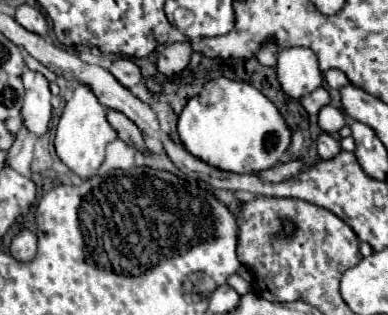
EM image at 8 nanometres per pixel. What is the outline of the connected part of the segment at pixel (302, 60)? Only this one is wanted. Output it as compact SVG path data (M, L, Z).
M285 48L277 56L277 76L281 88L291 98L299 100L323 84L317 56L309 48Z

